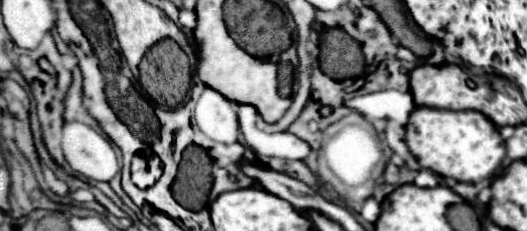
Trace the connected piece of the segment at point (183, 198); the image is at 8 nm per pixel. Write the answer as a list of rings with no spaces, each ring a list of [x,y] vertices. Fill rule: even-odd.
[[[189,146],[179,162],[177,176],[173,180],[173,198],[187,210],[203,210],[211,190],[211,168],[213,160],[199,146]]]

